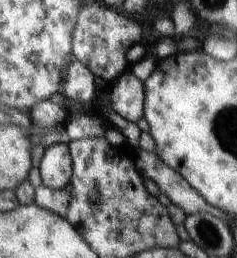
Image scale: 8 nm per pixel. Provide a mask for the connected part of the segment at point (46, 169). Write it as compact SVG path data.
M60 143L47 147L39 171L44 186L50 190L65 189L72 176L72 159L68 144Z

